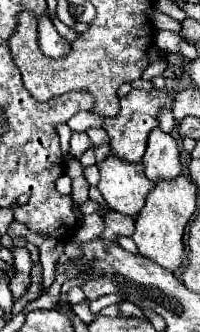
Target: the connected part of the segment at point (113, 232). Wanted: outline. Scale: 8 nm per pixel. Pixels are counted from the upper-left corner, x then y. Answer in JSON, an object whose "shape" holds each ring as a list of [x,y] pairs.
{"shape":[[[114,212],[106,216],[106,230],[100,234],[108,240],[118,240],[118,236],[130,236],[134,232],[134,220],[128,216],[114,218]]]}

